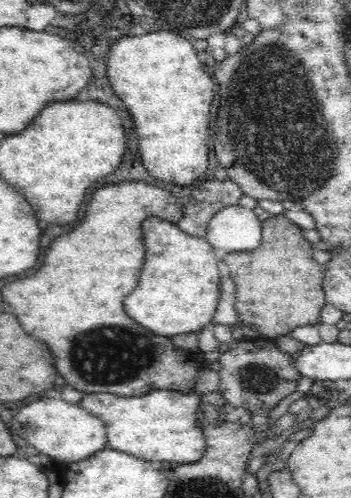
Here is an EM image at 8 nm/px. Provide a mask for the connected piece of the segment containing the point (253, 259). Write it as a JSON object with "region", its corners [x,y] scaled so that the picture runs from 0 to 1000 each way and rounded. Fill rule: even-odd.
{"region":[[[772,432],[749,442],[746,464],[738,498],[658,506],[635,522],[675,570],[667,616],[678,645],[729,659],[741,677],[778,683],[823,673],[852,655],[906,655],[915,618],[932,608],[920,584],[920,534],[892,520],[889,488],[863,476],[858,456],[806,432]]]}

